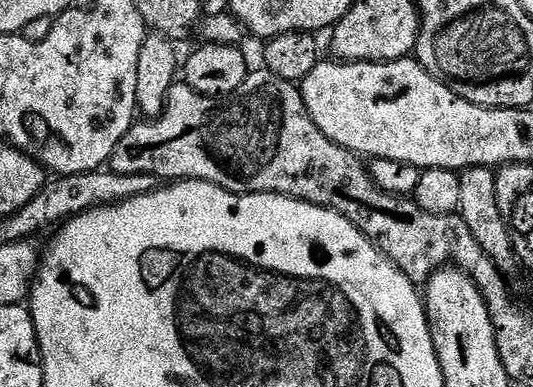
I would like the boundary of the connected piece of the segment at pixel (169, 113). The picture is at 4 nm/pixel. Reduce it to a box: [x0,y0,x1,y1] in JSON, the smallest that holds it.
[108,82,472,284]

